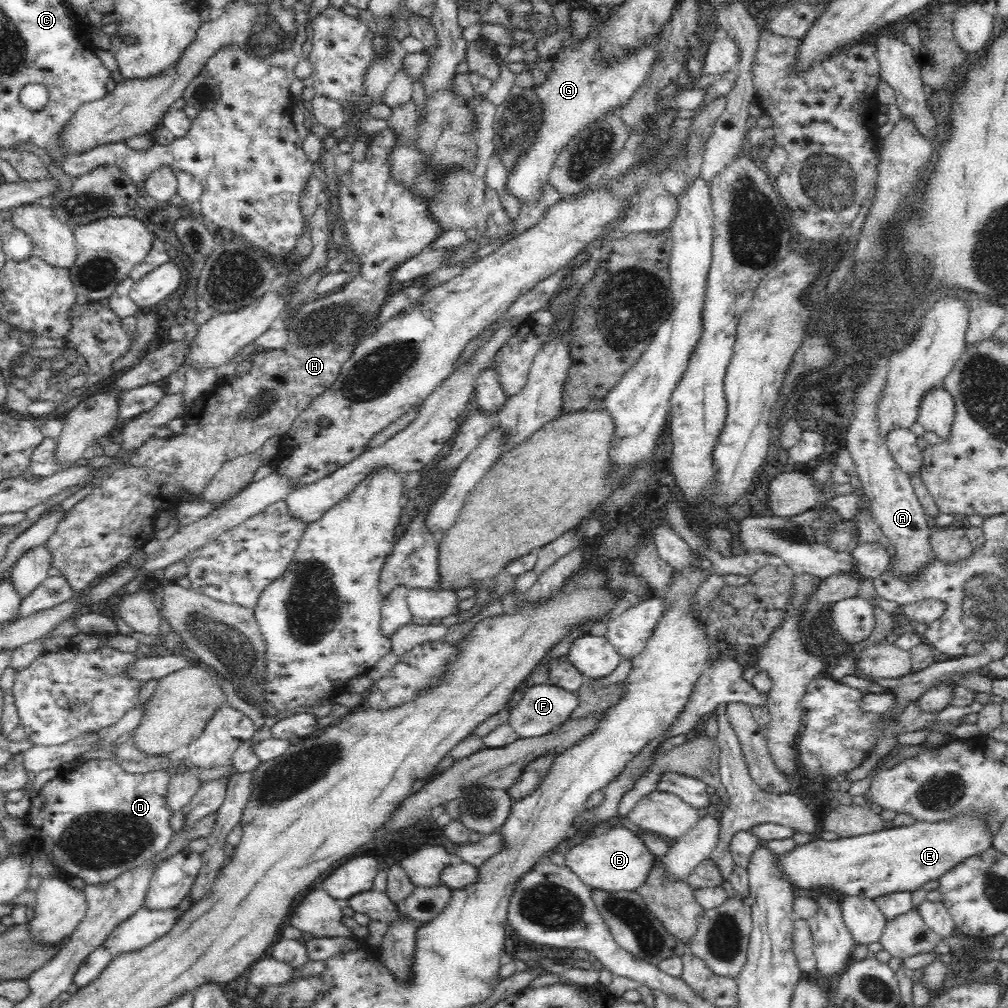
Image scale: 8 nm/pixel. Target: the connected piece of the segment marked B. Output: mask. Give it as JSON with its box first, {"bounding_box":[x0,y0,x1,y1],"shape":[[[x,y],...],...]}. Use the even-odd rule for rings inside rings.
{"bounding_box":[563,825,655,892],"shape":[[[623,825],[614,826],[606,834],[586,837],[563,853],[565,865],[590,890],[616,892],[636,891],[645,884],[655,856],[642,844],[640,837]]]}

